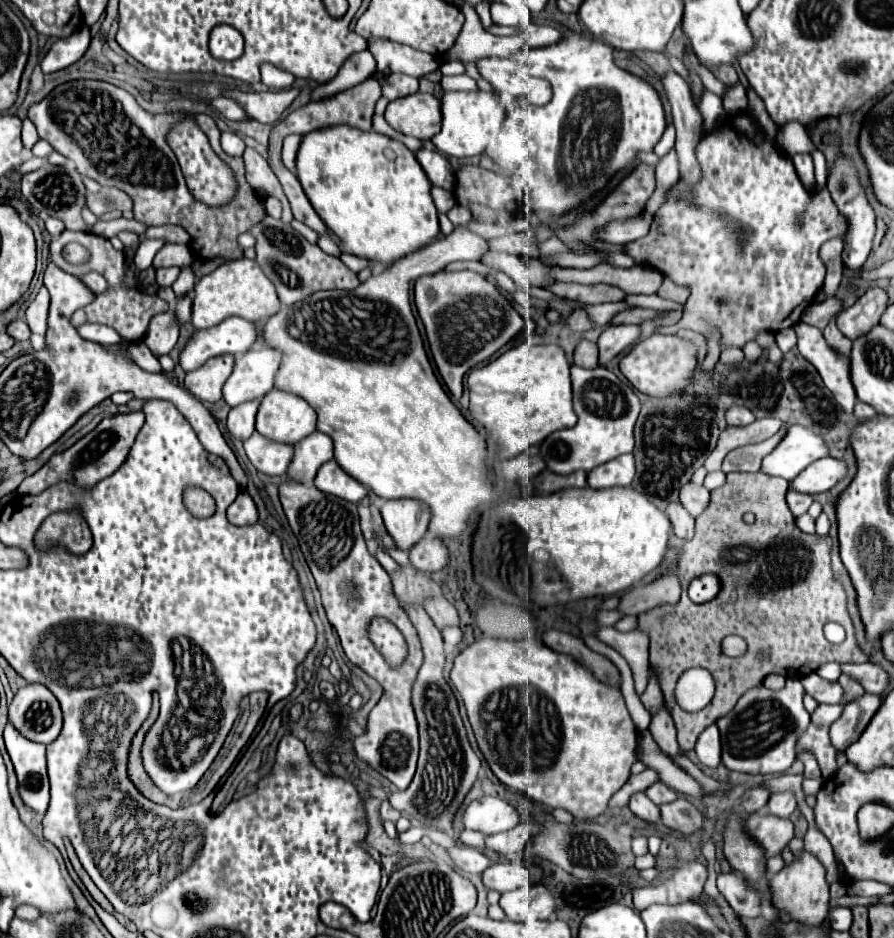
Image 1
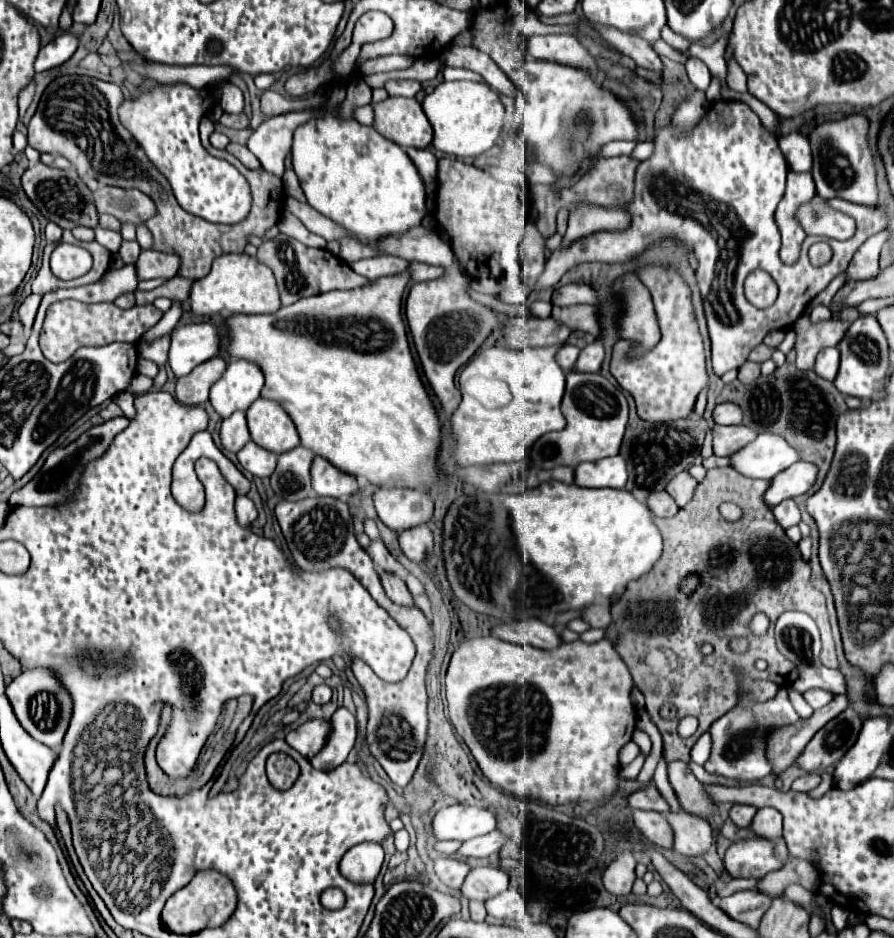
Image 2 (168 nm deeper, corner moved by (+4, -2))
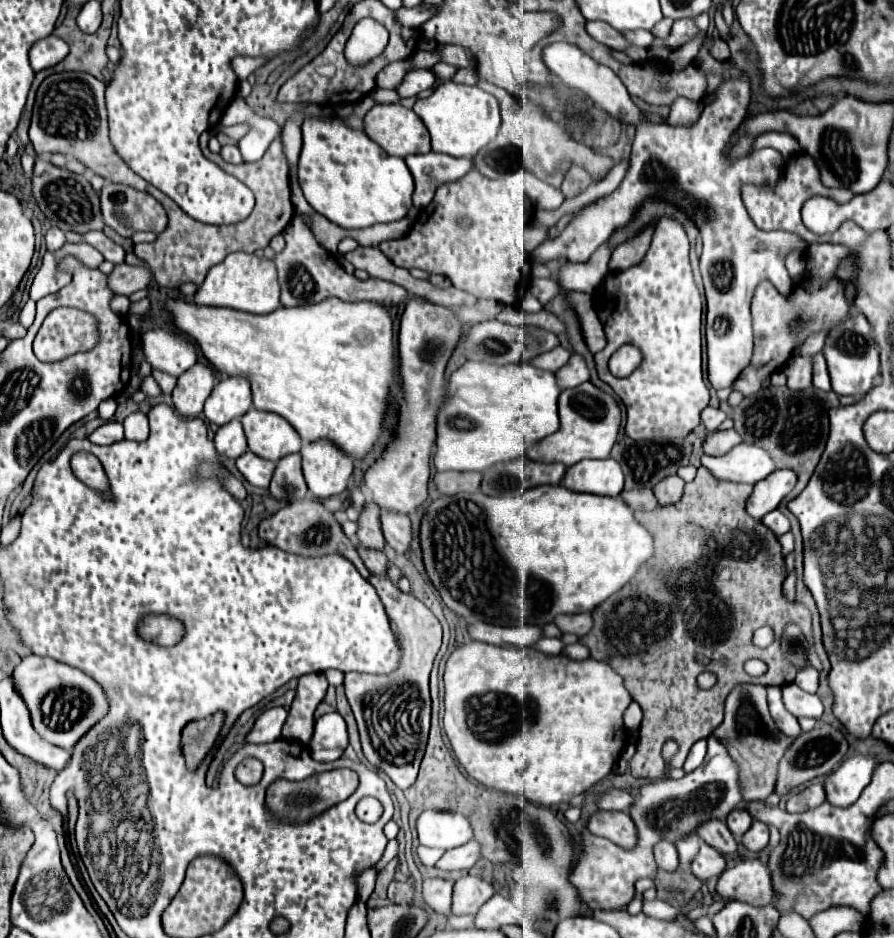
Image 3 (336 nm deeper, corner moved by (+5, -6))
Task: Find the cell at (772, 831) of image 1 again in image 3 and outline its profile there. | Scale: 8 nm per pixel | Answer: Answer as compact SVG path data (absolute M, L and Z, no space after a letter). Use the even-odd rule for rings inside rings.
M758 857L740 859L736 865L726 867L718 879L716 891L722 897L750 905L770 905L774 899L770 869Z

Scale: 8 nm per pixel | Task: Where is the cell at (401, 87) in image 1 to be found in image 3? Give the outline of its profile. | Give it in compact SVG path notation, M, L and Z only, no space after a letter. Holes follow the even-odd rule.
M410 71L404 75L402 83L396 87L400 97L414 97L424 89L430 89L434 85L436 77L432 71Z

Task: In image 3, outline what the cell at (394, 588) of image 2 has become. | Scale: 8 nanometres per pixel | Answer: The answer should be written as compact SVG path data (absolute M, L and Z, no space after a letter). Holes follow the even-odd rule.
M358 547L360 551L360 557L364 561L364 565L368 567L368 571L372 575L378 575L378 577L386 577L386 571L388 571L388 559L382 551L366 551L364 547Z

